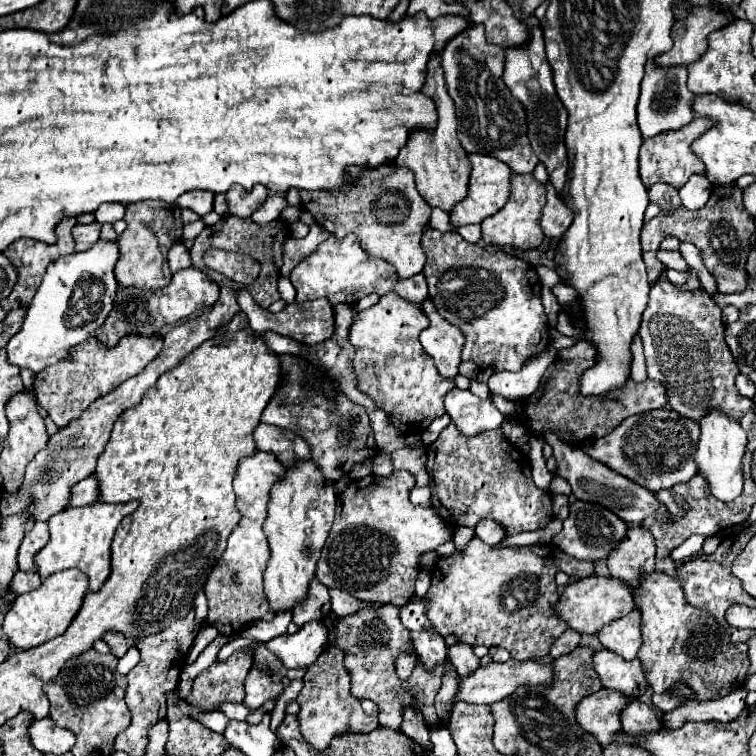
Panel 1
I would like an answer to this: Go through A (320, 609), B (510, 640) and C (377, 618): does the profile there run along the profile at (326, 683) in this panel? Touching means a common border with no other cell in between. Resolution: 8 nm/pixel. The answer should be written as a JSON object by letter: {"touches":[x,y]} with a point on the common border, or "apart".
{"A":"apart","B":"apart","C":{"touches":[347,670]}}

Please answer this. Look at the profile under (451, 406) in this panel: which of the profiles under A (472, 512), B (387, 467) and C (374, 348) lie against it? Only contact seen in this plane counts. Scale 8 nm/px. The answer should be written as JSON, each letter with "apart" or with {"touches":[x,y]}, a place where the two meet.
{"A":{"touches":[472,435]},"B":"apart","C":{"touches":[444,398]}}

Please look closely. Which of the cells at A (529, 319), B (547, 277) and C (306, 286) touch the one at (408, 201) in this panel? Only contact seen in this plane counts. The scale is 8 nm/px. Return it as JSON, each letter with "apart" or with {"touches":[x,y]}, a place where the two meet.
{"A":{"touches":[423,250]},"B":"apart","C":{"touches":[374,256]}}

